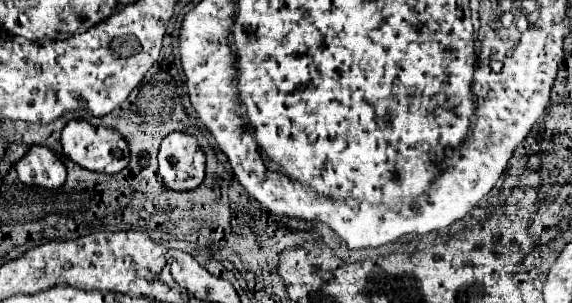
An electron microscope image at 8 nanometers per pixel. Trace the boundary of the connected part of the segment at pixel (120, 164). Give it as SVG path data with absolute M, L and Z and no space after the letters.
M70 121L60 137L62 143L62 153L74 161L76 165L88 169L88 171L96 171L96 173L106 173L106 175L114 175L118 171L122 171L128 163L128 145L126 141L112 129L104 129L104 127L92 127L86 121Z

